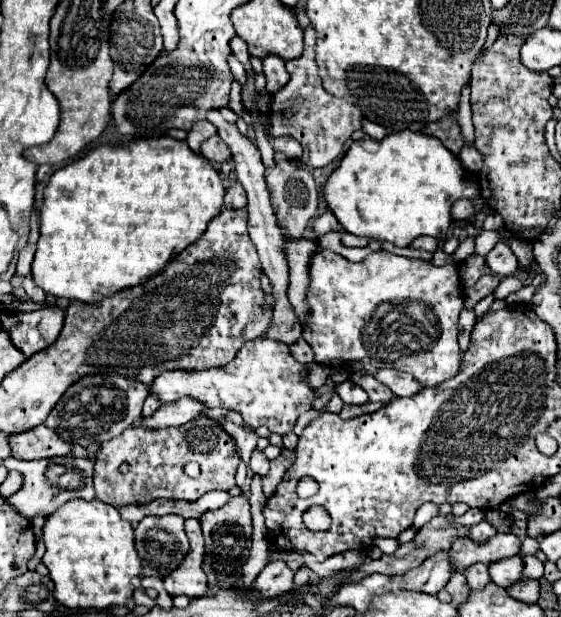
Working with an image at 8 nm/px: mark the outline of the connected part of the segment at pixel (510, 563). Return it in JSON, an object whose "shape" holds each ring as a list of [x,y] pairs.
{"shape":[[[514,555],[514,557],[508,557],[504,561],[496,561],[490,565],[490,577],[492,581],[498,585],[498,587],[510,587],[512,583],[520,581],[522,579],[522,569],[524,569],[524,563],[522,563],[522,557],[520,555]]]}

